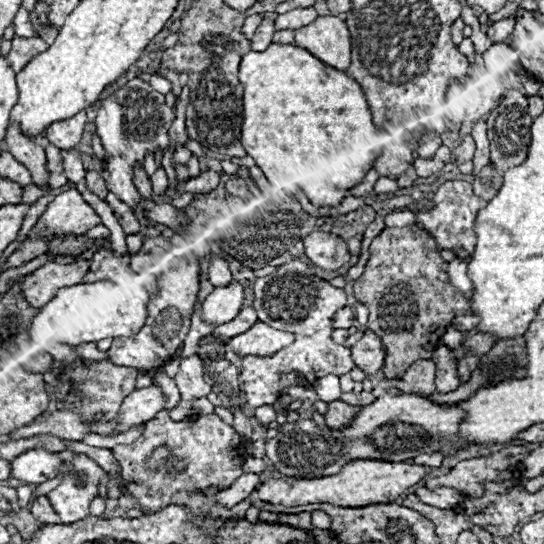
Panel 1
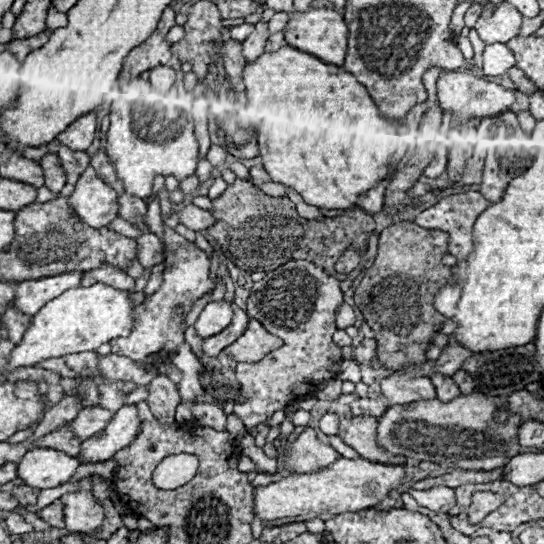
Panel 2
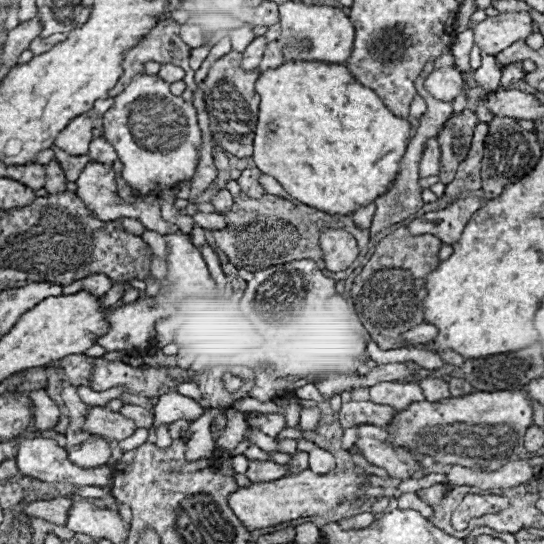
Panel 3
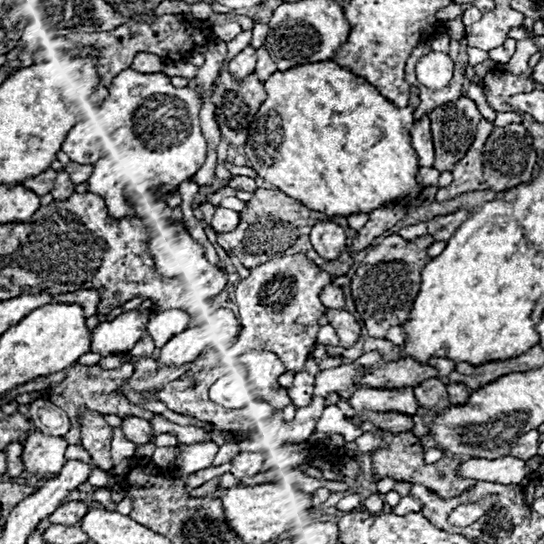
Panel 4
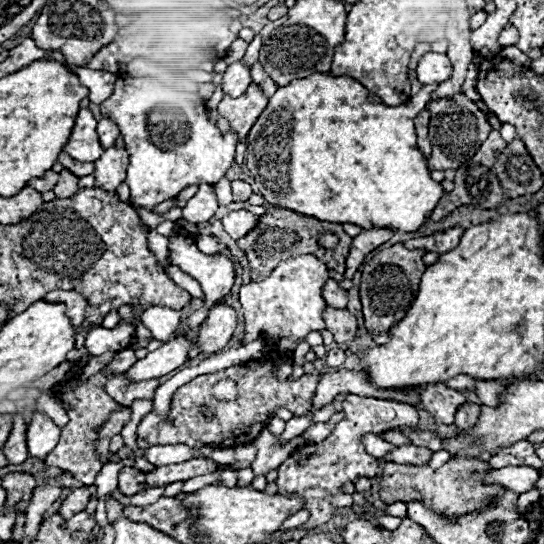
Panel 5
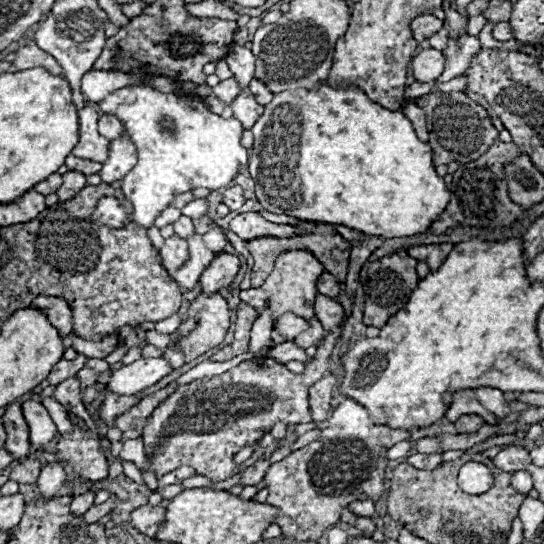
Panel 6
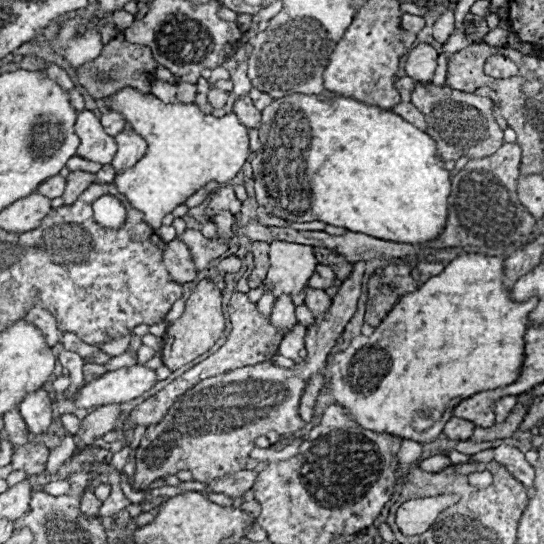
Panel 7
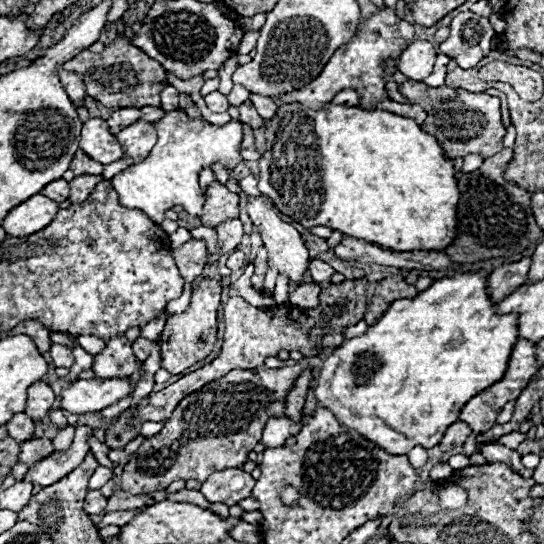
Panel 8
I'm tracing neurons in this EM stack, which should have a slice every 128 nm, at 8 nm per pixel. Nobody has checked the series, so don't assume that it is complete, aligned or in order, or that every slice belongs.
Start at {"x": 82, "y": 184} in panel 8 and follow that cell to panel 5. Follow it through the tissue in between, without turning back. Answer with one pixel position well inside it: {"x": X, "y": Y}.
{"x": 69, "y": 184}

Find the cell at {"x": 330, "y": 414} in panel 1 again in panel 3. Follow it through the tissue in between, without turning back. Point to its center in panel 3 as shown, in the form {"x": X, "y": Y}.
{"x": 401, "y": 463}

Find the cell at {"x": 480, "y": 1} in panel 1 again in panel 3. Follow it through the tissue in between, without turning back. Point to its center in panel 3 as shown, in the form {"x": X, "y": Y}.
{"x": 402, "y": 18}

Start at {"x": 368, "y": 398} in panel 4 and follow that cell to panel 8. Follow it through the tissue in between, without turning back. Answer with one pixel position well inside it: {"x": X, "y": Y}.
{"x": 344, "y": 480}

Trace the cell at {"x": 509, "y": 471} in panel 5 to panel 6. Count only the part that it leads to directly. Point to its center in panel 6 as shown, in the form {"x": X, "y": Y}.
{"x": 521, "y": 481}

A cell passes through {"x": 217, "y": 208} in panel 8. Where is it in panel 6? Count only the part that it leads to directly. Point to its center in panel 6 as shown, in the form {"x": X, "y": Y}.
{"x": 234, "y": 197}

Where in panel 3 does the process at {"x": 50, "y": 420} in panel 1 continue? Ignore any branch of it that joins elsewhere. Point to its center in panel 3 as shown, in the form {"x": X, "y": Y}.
{"x": 100, "y": 422}

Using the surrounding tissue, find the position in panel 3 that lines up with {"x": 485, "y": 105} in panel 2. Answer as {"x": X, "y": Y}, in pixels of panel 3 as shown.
{"x": 490, "y": 106}

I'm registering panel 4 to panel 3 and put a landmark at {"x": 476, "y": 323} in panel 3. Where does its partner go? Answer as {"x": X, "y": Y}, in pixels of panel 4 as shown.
{"x": 474, "y": 318}

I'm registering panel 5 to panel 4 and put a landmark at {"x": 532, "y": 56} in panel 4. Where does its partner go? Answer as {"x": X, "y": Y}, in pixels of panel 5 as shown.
{"x": 534, "y": 61}

